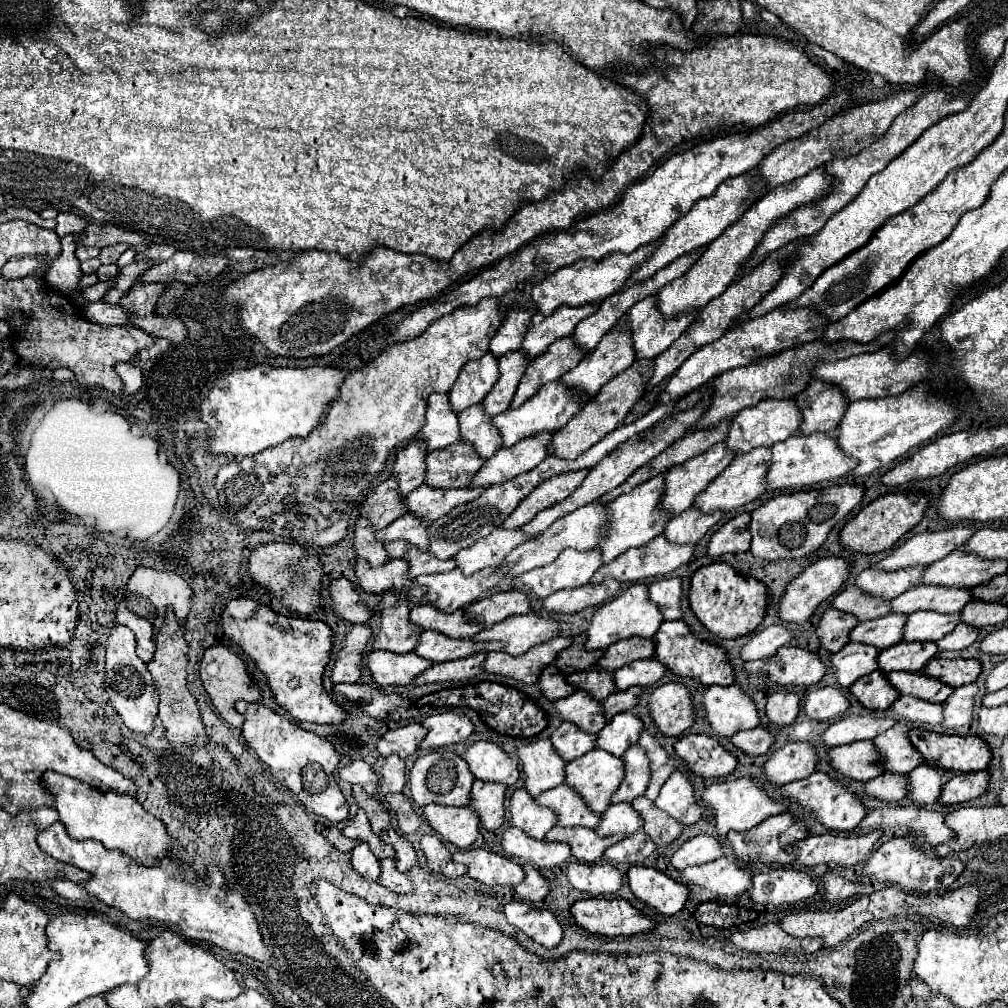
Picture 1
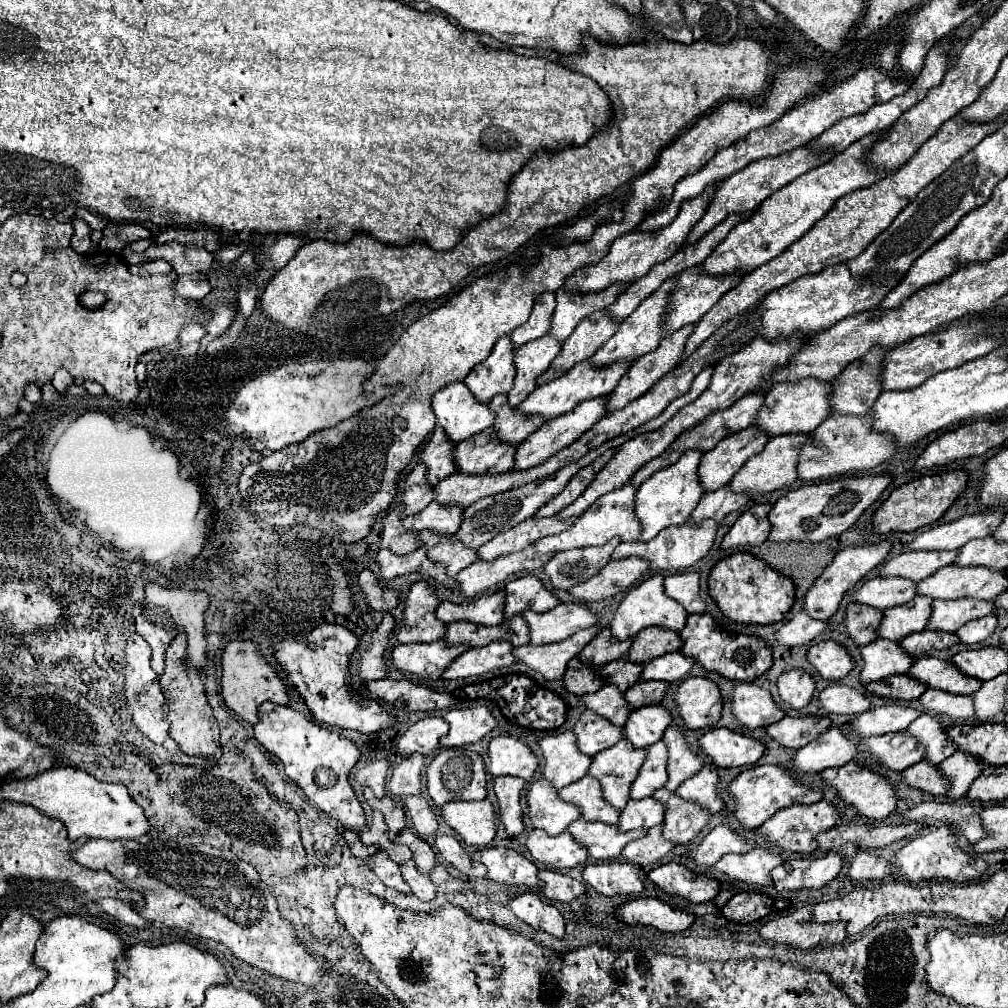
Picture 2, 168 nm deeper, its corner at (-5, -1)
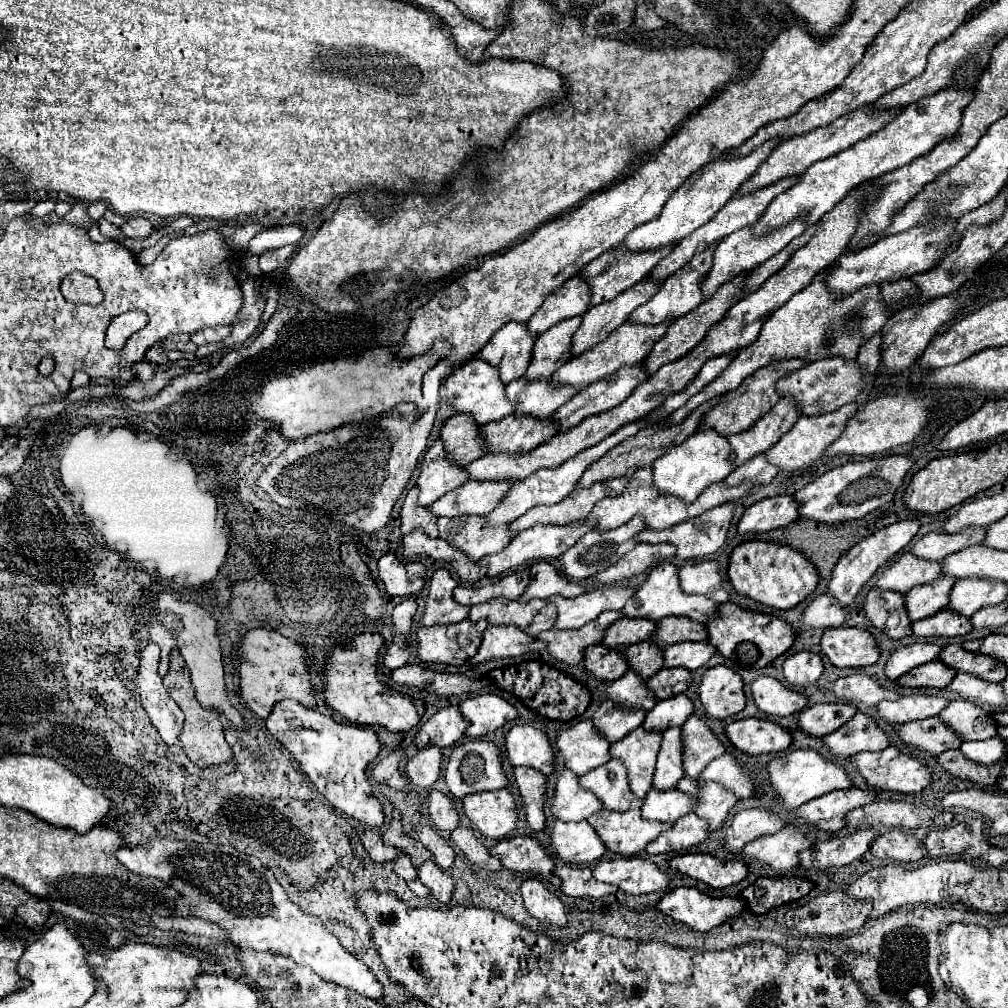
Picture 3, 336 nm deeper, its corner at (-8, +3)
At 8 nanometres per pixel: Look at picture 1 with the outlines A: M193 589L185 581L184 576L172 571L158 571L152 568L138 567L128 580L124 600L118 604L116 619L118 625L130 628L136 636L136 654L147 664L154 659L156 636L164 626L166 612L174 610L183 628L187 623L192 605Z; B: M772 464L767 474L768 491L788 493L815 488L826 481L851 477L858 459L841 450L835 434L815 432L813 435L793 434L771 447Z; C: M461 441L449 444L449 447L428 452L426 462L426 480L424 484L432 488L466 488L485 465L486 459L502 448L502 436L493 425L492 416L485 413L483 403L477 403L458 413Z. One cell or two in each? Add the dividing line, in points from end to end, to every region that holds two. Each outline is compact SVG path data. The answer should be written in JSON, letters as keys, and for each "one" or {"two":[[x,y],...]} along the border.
{"A":"one","B":"one","C":{"two":[[461,441],[468,441],[485,459]]}}

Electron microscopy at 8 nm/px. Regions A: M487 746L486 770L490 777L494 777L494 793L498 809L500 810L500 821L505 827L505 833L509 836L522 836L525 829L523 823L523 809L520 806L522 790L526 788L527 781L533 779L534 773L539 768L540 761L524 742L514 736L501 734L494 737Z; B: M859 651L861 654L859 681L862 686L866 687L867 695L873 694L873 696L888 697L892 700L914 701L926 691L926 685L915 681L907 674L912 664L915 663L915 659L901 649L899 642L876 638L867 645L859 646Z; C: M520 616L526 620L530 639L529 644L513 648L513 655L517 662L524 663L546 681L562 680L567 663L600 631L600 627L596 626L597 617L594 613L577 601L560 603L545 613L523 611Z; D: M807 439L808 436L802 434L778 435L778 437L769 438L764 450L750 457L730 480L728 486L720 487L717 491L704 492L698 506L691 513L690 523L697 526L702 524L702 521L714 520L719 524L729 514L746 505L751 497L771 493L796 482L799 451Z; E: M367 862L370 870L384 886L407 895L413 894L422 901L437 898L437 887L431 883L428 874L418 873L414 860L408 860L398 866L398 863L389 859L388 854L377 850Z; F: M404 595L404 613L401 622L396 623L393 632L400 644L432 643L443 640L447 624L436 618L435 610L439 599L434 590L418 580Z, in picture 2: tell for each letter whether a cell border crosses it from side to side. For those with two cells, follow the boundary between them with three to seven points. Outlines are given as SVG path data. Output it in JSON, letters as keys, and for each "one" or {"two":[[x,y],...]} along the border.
{"A":{"two":[[494,778],[501,775],[511,775],[518,776],[526,782]]},"B":{"two":[[906,674],[892,674],[864,685]]},"C":{"two":[[595,626],[577,630],[568,638],[557,642],[538,645],[528,644]]},"D":{"two":[[726,486],[734,492],[746,492],[751,496]]},"E":{"two":[[400,866],[399,870],[402,879],[412,893]]},"F":"one"}

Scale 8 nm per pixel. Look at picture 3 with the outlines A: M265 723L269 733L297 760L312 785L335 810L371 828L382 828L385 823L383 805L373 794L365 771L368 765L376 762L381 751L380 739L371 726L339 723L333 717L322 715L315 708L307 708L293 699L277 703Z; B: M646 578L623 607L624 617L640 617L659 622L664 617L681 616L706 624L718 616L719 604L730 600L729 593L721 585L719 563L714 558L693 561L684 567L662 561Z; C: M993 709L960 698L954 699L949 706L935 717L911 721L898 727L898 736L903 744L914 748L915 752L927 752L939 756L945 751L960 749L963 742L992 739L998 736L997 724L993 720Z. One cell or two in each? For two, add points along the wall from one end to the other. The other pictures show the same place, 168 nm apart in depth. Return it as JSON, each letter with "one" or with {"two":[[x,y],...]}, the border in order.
{"A":"one","B":{"two":[[680,567],[677,570],[677,576],[680,586],[686,592],[710,596],[718,604]]},"C":{"two":[[937,716],[951,729],[964,741]]}}

